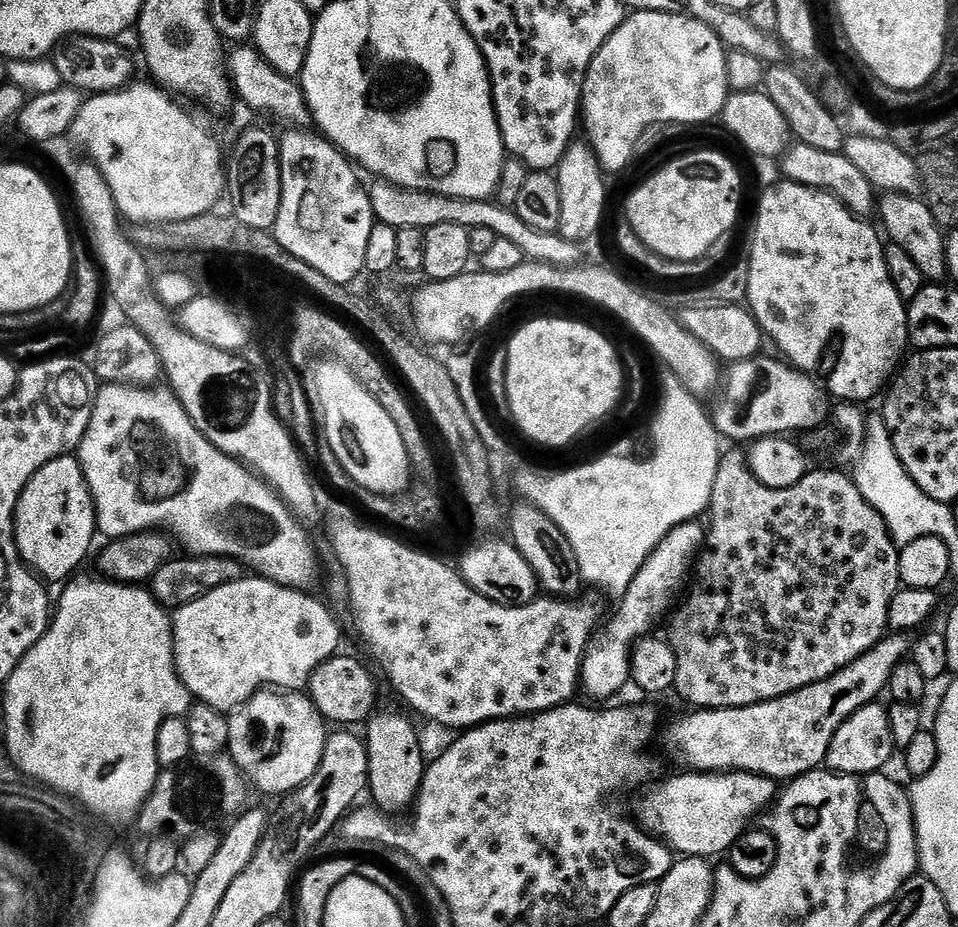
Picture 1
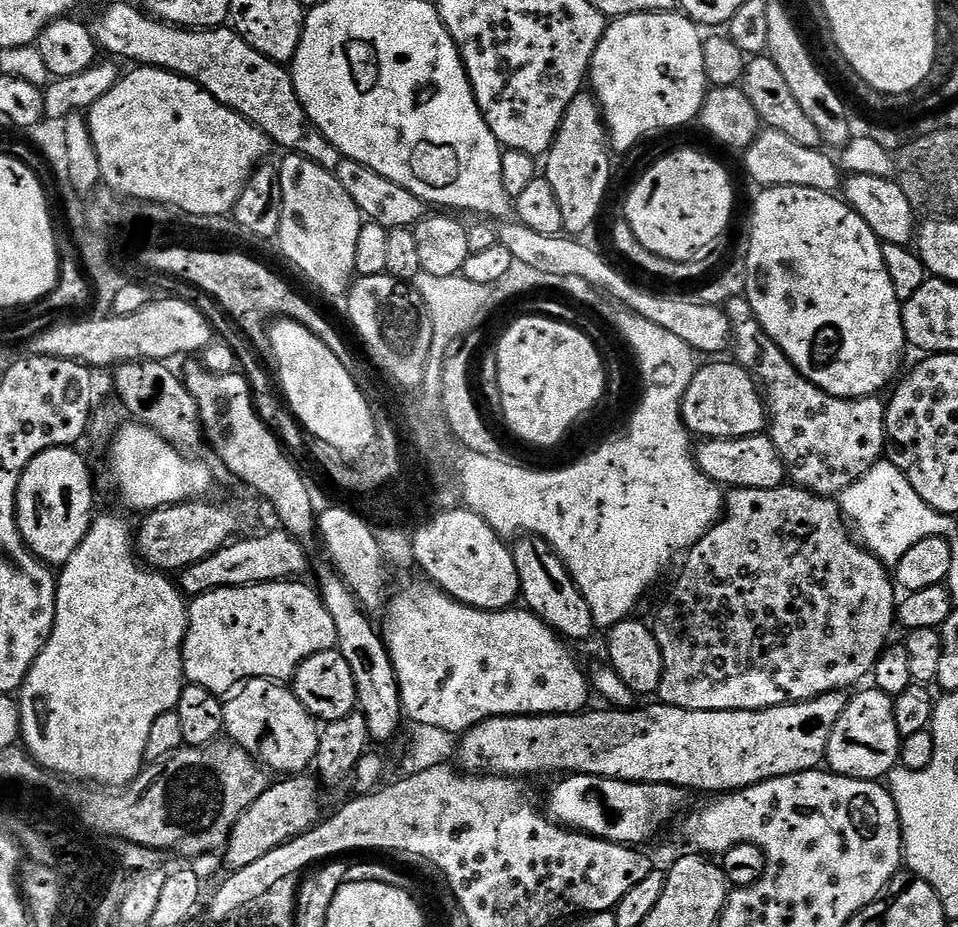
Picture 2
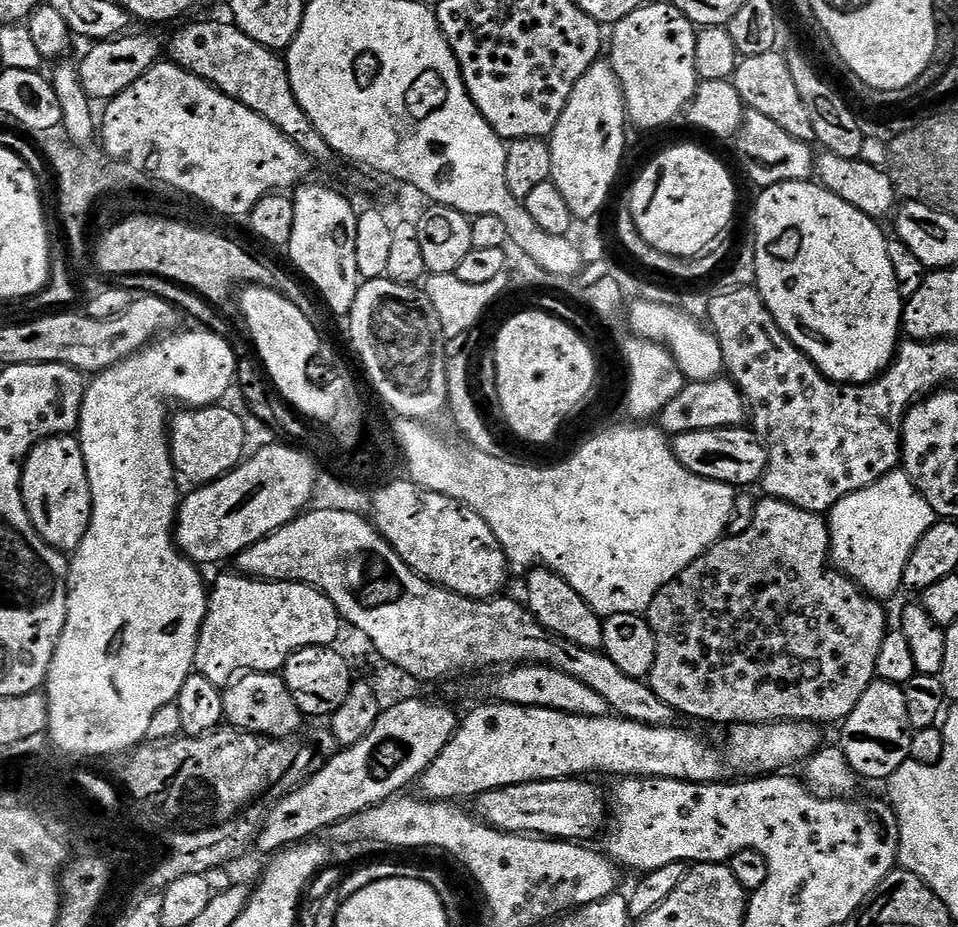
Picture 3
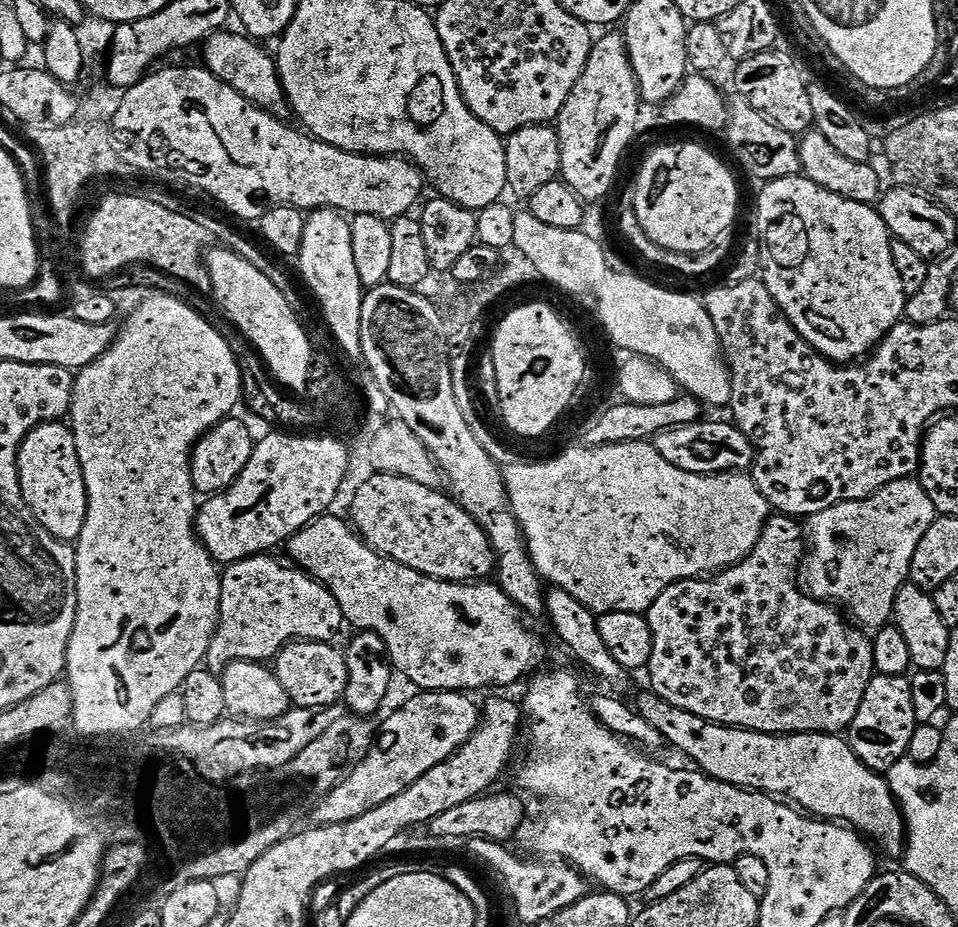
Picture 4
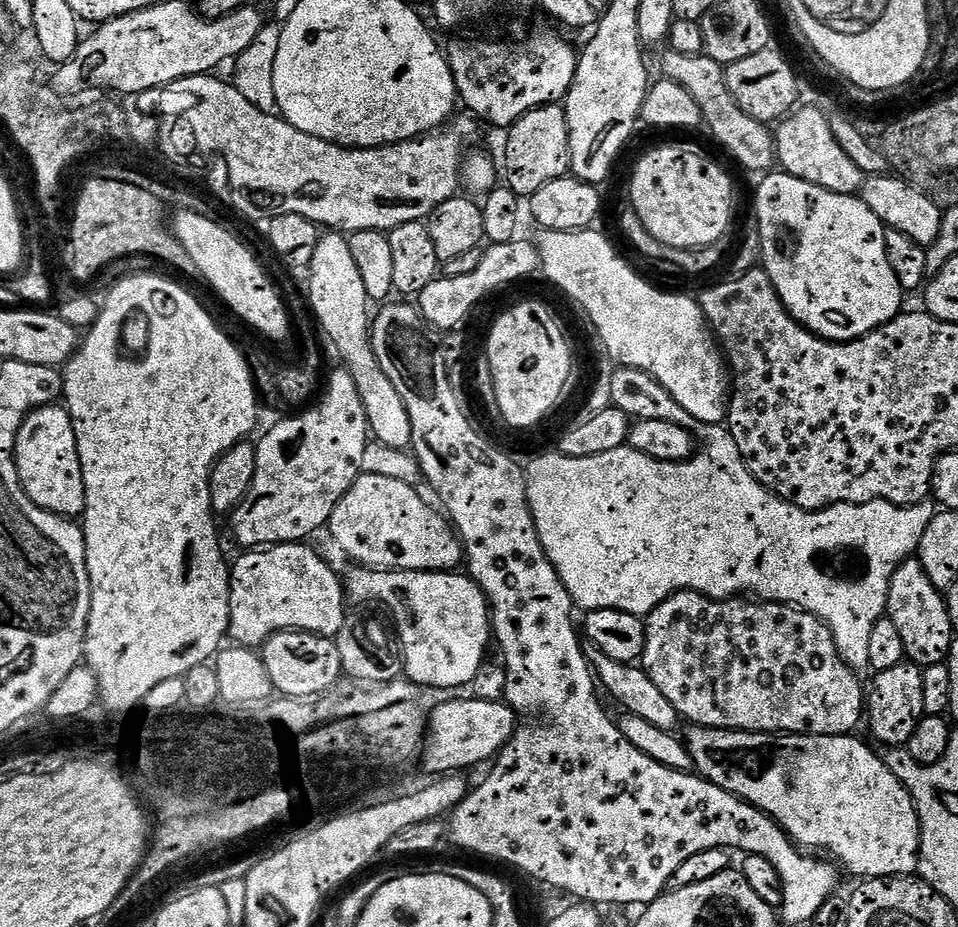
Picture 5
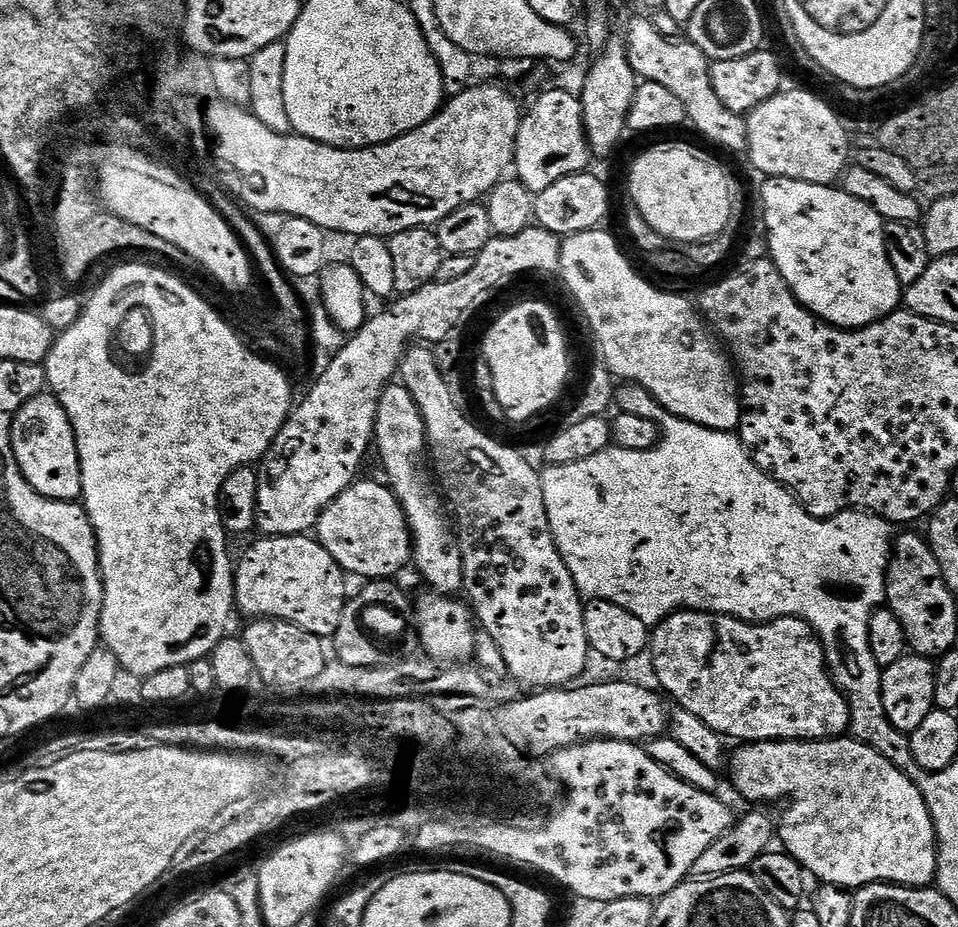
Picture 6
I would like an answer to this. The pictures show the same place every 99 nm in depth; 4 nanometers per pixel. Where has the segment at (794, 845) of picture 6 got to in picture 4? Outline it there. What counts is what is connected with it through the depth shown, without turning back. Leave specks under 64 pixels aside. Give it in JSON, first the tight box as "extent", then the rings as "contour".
{"extent":[634,690,905,857],"contour":[[[645,690],[634,700],[634,707],[642,714],[642,718],[646,718],[646,722],[650,722],[650,726],[654,726],[654,730],[658,730],[658,734],[662,734],[662,738],[669,745],[673,744],[682,755],[689,756],[696,763],[693,765],[705,776],[739,788],[751,788],[754,792],[766,792],[769,796],[783,798],[819,819],[843,822],[871,838],[877,845],[880,843],[892,856],[899,857],[905,851],[904,813],[900,811],[900,805],[892,795],[887,779],[864,765],[843,735],[798,732],[771,736],[765,732],[747,732],[745,728],[728,728],[725,724],[715,724],[706,718],[698,718],[698,714],[678,710],[678,706],[670,706],[670,702],[666,702],[657,692],[651,690]]]}

